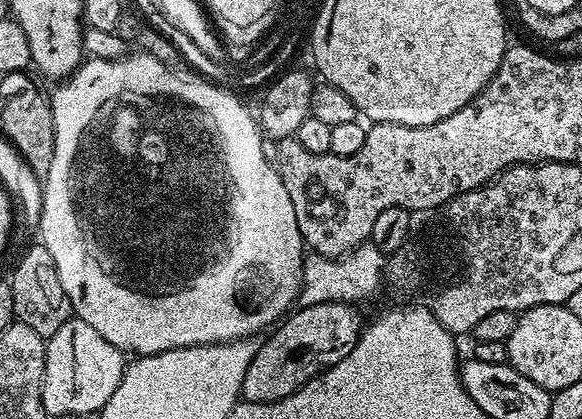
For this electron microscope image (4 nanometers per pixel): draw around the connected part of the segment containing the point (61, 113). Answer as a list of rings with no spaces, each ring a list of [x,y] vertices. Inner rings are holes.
[[[135,51],[125,57],[118,57],[110,61],[100,57],[92,57],[84,60],[79,68],[66,78],[55,89],[55,93],[50,94],[51,110],[53,111],[53,131],[55,132],[55,142],[53,143],[53,163],[49,163],[49,175],[42,178],[43,186],[43,206],[37,232],[38,240],[53,255],[53,263],[57,267],[57,275],[61,279],[61,287],[65,287],[65,295],[69,295],[71,312],[76,318],[84,320],[102,335],[104,339],[109,339],[113,347],[123,350],[127,355],[146,355],[149,353],[160,353],[169,351],[177,347],[193,347],[194,345],[215,345],[218,341],[237,341],[240,339],[251,339],[264,329],[270,330],[296,304],[299,296],[301,284],[301,270],[305,260],[305,246],[303,236],[297,227],[297,215],[293,215],[293,199],[289,199],[289,191],[285,191],[285,183],[279,178],[278,168],[270,161],[265,159],[265,154],[261,151],[264,134],[257,124],[256,118],[238,101],[236,94],[226,87],[220,87],[206,79],[198,76],[182,77],[180,73],[169,71],[163,62],[154,58],[153,55],[145,52]],[[163,197],[175,197],[175,329],[163,329]]]

